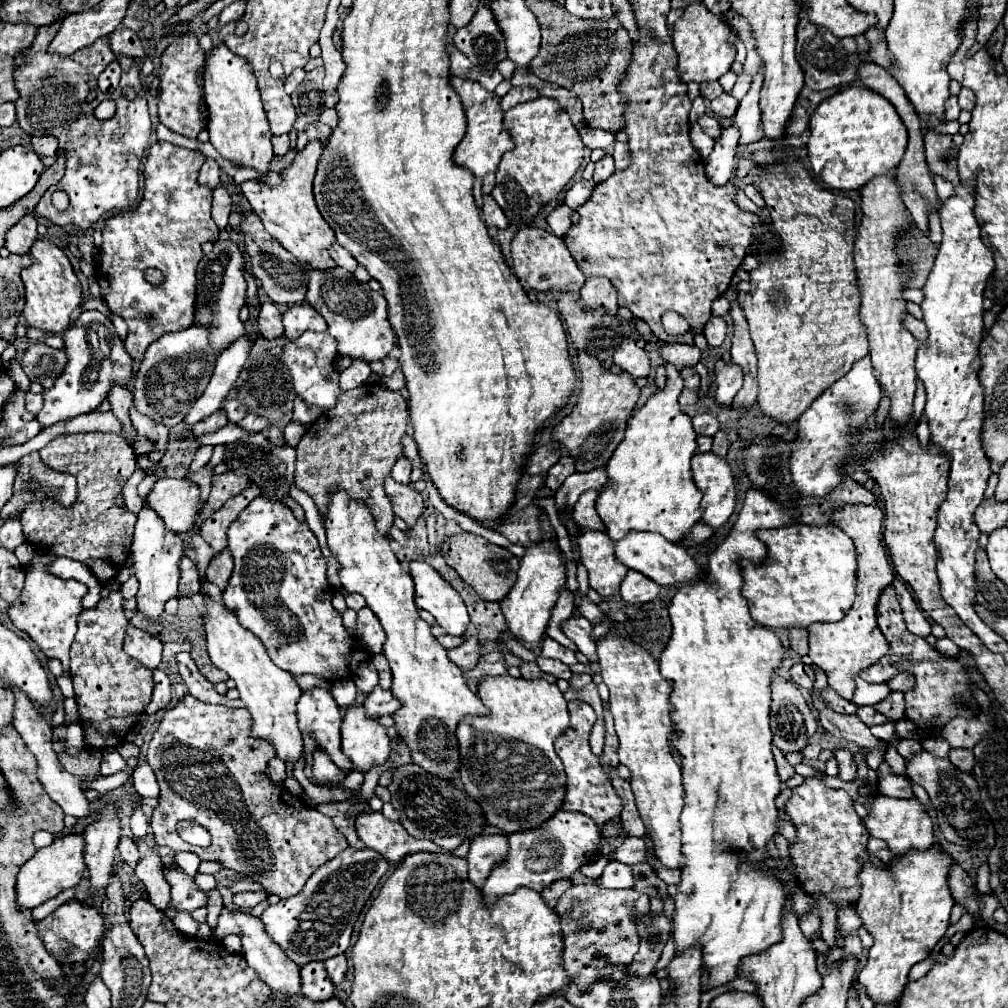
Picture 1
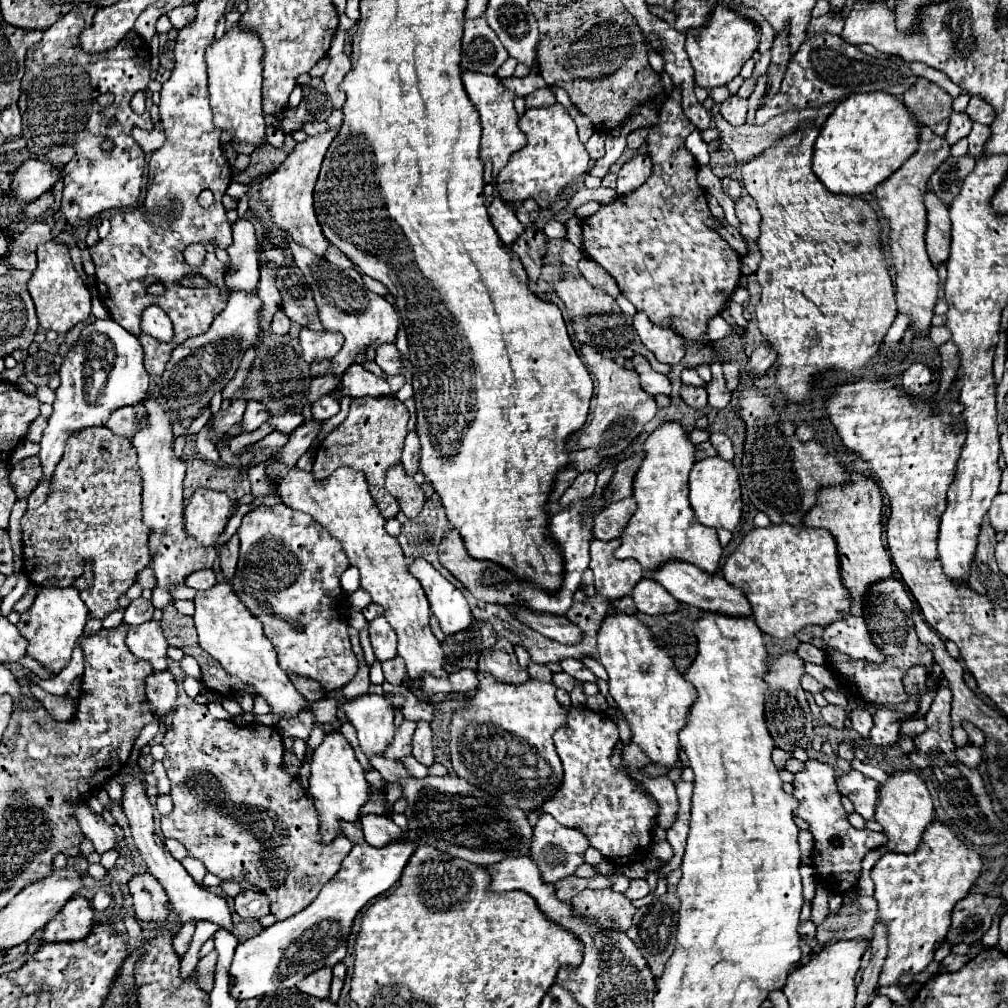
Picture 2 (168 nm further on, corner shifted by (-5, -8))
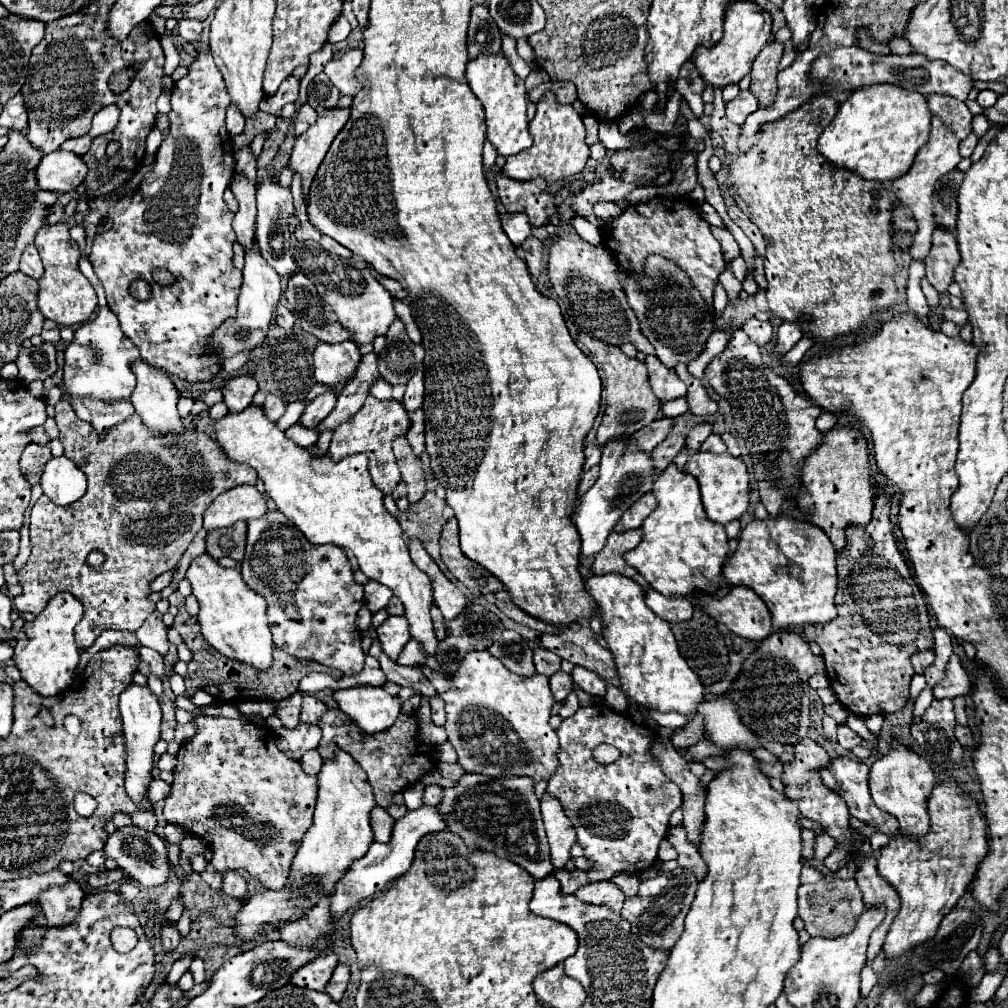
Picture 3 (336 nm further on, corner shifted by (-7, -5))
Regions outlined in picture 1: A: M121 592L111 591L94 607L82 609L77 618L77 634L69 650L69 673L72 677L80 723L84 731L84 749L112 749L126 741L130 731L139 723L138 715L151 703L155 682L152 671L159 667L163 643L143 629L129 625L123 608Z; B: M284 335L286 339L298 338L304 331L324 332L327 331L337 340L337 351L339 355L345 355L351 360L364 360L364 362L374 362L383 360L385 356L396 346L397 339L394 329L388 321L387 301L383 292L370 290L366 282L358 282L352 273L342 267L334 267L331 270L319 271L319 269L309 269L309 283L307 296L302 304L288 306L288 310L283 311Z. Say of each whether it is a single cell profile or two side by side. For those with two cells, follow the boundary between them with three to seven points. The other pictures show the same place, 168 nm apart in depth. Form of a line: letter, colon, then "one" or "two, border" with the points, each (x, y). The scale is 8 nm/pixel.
A: two, border (129, 625), (124, 632), (122, 648), (151, 672)
B: two, border (305, 301), (321, 316), (327, 330)

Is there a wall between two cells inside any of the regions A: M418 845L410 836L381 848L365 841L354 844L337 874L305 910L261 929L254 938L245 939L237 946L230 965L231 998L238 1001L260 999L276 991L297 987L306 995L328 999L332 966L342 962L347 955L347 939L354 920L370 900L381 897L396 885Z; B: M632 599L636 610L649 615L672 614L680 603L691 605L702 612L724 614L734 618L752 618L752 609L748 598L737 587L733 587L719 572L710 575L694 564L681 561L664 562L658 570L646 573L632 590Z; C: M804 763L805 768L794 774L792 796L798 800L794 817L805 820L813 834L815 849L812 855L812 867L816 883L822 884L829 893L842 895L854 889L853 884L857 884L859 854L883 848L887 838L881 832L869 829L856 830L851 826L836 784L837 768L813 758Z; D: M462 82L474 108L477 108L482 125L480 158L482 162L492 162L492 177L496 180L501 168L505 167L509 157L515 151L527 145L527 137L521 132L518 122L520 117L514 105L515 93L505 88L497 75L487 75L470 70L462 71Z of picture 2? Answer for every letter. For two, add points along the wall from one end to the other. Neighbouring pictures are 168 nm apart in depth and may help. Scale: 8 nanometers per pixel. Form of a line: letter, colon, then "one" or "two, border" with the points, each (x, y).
A: two, border (331, 967), (329, 965), (319, 967), (305, 975), (296, 986)
B: two, border (645, 576), (651, 577), (660, 583), (679, 603)
C: one
D: one

